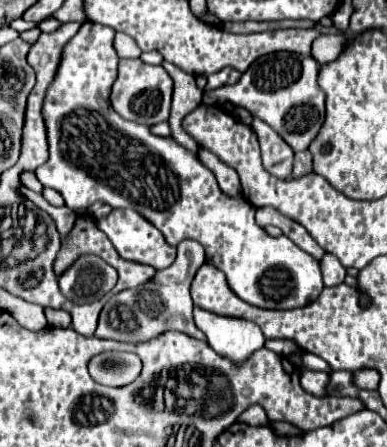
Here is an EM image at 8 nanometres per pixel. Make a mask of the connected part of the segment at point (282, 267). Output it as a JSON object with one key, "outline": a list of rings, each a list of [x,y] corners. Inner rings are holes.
{"outline":[[[86,22],[64,46],[58,74],[46,92],[42,108],[50,144],[48,162],[36,170],[42,186],[58,190],[64,196],[66,206],[74,212],[88,210],[94,202],[104,202],[112,208],[136,210],[146,220],[150,220],[172,246],[184,238],[196,238],[206,250],[206,262],[218,266],[226,274],[228,286],[234,290],[234,294],[248,304],[276,310],[302,308],[312,304],[324,288],[318,260],[300,250],[290,238],[272,238],[260,226],[256,226],[256,208],[242,196],[226,196],[220,190],[214,174],[198,160],[198,156],[178,146],[172,138],[154,136],[148,126],[124,120],[112,110],[110,88],[116,80],[118,68],[118,54],[112,46],[114,34],[116,30],[108,26]]]}

